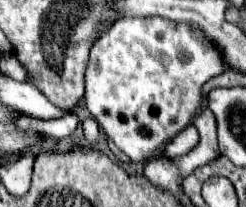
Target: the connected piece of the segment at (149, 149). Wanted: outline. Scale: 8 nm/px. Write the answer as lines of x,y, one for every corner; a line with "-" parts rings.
136,16
136,18
120,18
114,22
114,26
110,28
110,32
106,32
90,50
90,60
84,72
84,106
88,108
88,112
92,114
92,118
98,122
98,126
106,132
108,140
112,140
132,162
146,162
150,158
154,158
154,154
158,150
162,150
162,146
172,140
178,132
182,132
190,120
196,116
196,112
202,106
204,94
202,94
202,86
214,78
220,76
224,70
228,68
226,60
222,60
222,54
218,52
218,48
214,48
214,44
210,44
210,40
206,40
206,34
200,28
194,28
194,24
174,24
172,20
162,20
160,16

